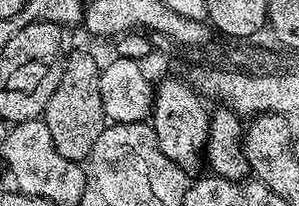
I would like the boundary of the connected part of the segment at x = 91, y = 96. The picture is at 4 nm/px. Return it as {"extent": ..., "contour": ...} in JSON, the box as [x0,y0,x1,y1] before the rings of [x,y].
{"extent":[42,50,107,161],"contour":[[[84,50],[72,51],[65,57],[62,79],[42,115],[54,139],[54,146],[66,159],[85,161],[107,123],[101,98],[101,63]]]}

